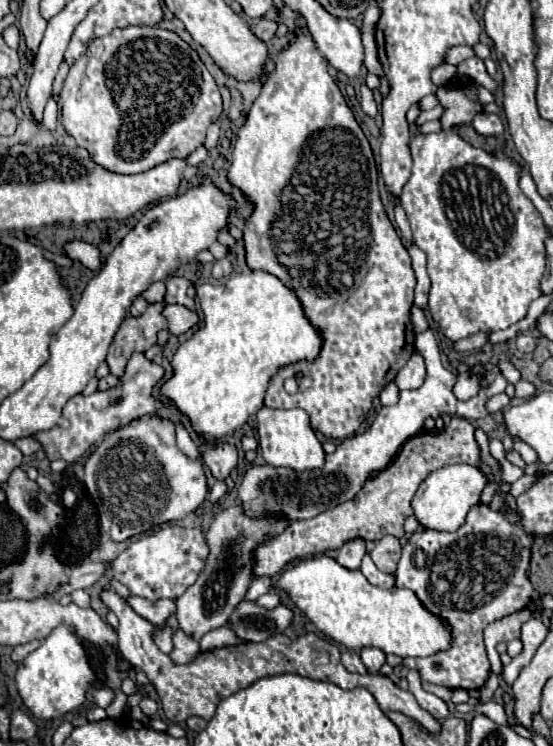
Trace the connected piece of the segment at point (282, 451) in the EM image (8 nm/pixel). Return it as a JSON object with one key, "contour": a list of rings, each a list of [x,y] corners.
{"contour":[[[262,407],[258,413],[258,443],[266,463],[274,467],[290,467],[294,471],[318,469],[324,465],[324,449],[310,427],[310,417],[304,409],[270,409]]]}

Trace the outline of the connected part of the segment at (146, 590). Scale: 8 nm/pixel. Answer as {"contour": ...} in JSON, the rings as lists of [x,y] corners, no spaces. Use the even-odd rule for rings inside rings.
{"contour":[[[164,525],[152,535],[140,537],[112,563],[112,575],[126,585],[132,595],[144,599],[178,599],[204,571],[208,559],[208,543],[200,527]]]}

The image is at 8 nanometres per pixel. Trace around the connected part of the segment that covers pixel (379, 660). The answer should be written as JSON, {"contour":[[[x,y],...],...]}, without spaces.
{"contour":[[[366,647],[366,649],[362,649],[362,651],[360,651],[360,657],[362,657],[362,663],[366,665],[368,673],[378,673],[380,667],[382,667],[382,663],[386,661],[384,651],[374,649],[374,647]]]}

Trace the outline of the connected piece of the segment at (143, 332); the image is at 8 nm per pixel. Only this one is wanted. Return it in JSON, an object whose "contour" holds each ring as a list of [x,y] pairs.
{"contour":[[[162,305],[148,307],[142,317],[126,317],[122,321],[106,357],[112,375],[122,377],[128,357],[134,351],[145,352],[156,343],[156,333],[160,329],[166,329],[166,319],[160,311]]]}

